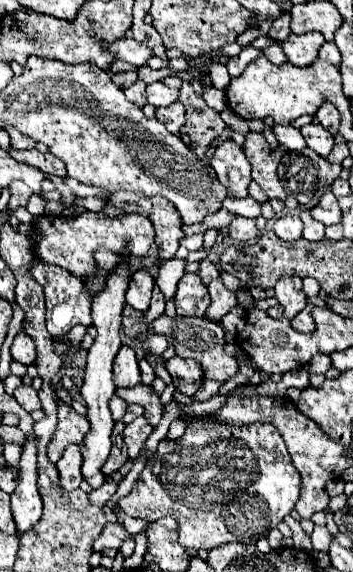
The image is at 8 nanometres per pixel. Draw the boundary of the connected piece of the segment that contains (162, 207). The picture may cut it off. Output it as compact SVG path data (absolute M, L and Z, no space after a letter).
M125 195L125 209L133 213L141 213L151 219L155 225L155 243L159 247L159 261L173 259L179 249L179 239L183 237L179 219L179 213L175 211L175 205L163 197L137 197L137 195Z

